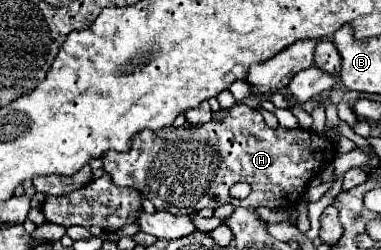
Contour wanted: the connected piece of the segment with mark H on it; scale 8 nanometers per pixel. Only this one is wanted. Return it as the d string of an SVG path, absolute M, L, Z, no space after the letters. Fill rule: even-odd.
M235 103L231 109L219 109L219 113L213 113L213 119L203 127L165 127L161 131L153 131L153 139L133 139L131 149L125 153L109 151L101 157L101 161L103 169L111 175L115 185L139 189L145 197L149 197L157 211L189 215L203 207L217 209L223 203L233 203L235 207L295 207L299 193L305 189L309 179L317 177L321 169L333 161L333 151L335 147L325 135L315 135L305 129L271 129L265 125L263 115L257 109L251 109L245 103ZM239 181L253 187L247 199L233 199L229 195L229 189Z

